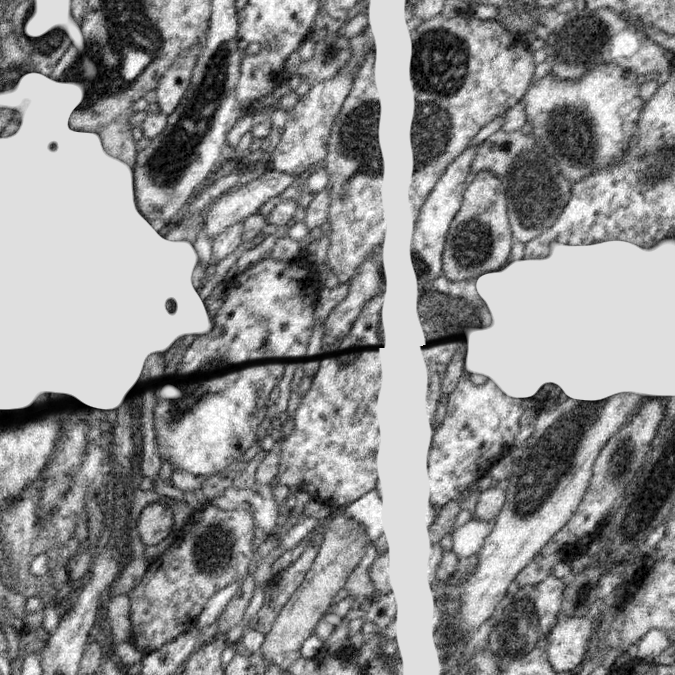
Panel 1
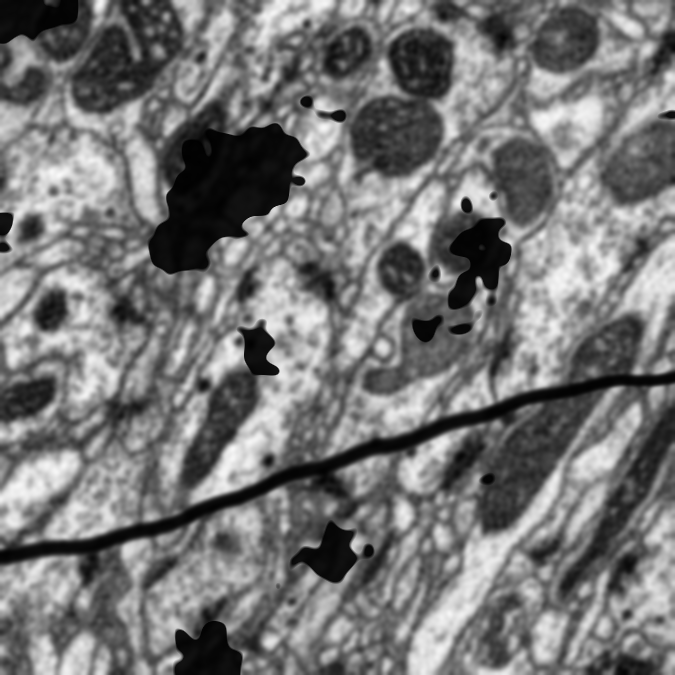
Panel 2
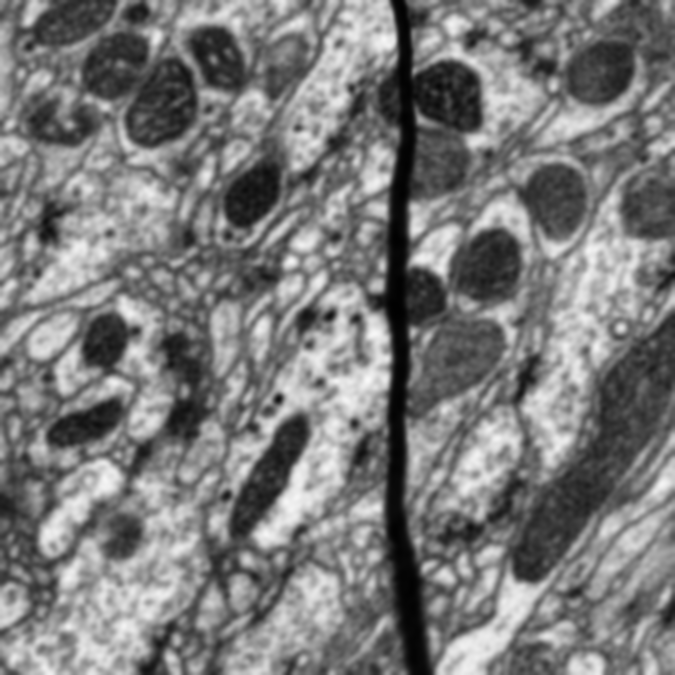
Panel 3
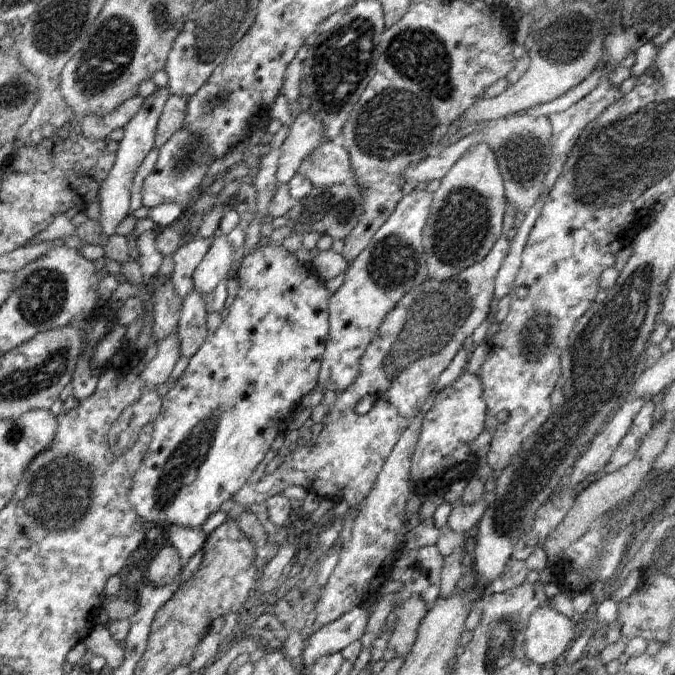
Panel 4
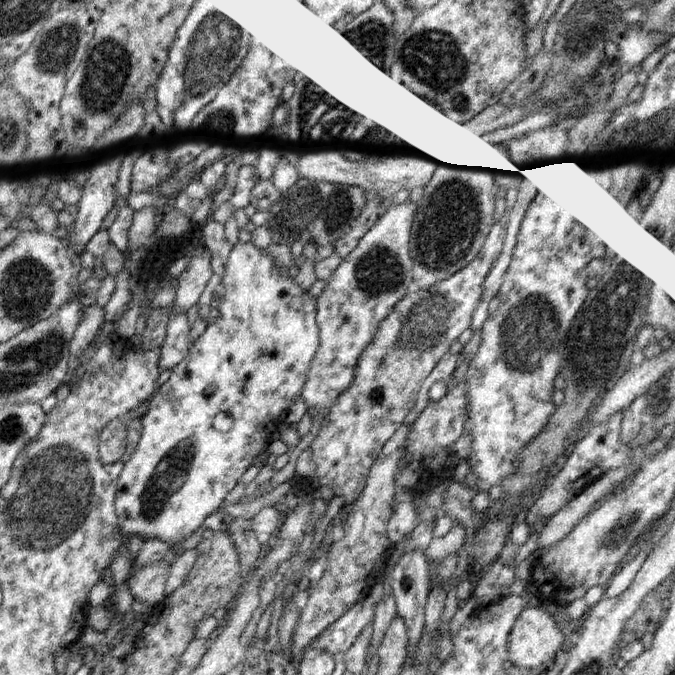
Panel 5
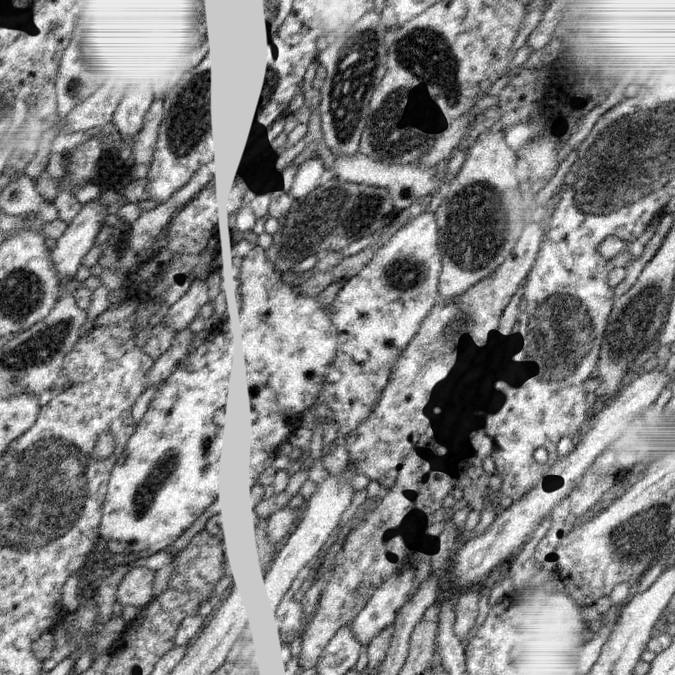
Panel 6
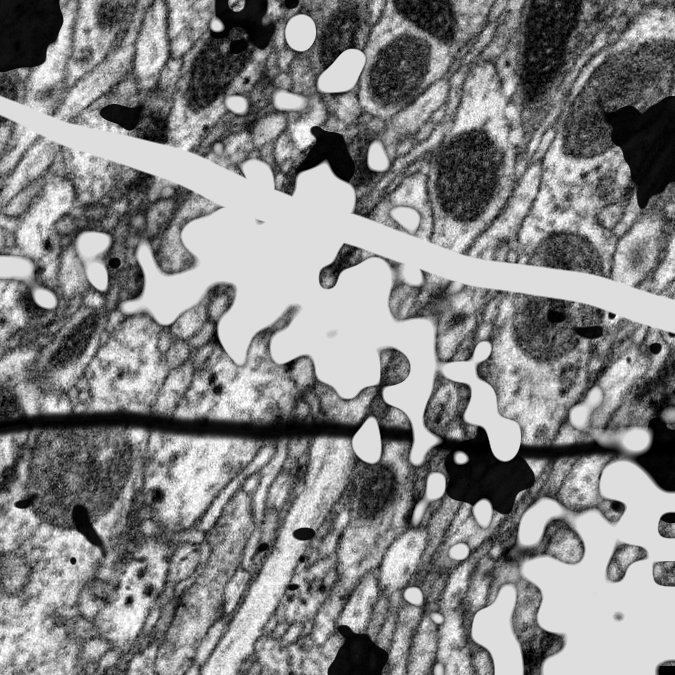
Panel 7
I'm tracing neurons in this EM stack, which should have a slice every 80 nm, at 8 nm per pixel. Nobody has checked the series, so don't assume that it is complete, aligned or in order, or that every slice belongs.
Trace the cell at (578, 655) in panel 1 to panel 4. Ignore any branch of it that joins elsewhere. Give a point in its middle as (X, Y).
(549, 632)

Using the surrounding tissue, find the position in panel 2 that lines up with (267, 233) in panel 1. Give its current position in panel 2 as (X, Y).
(280, 229)

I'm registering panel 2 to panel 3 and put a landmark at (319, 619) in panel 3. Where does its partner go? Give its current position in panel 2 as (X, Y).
(236, 567)

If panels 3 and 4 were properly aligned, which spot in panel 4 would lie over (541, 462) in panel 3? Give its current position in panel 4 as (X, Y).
(508, 425)

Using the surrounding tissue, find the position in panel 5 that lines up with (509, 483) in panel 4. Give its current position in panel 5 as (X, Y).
(499, 485)

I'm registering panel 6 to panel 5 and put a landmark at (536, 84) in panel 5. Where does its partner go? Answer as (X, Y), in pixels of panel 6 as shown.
(531, 79)

